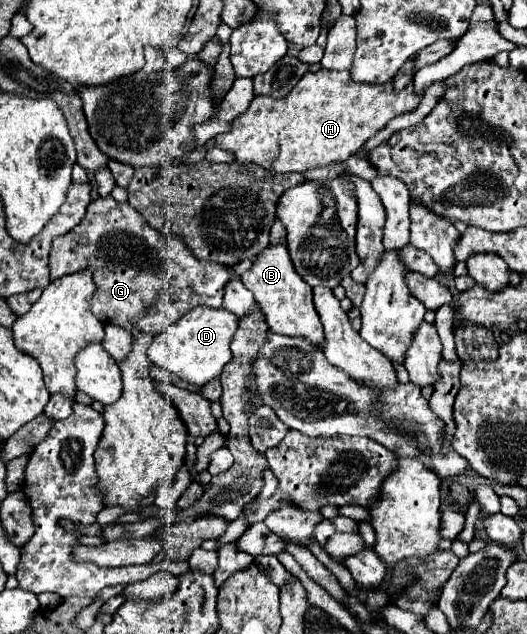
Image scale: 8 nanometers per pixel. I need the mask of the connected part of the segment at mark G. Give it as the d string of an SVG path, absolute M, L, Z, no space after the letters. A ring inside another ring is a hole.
M111 196L99 198L87 206L87 214L83 222L79 222L69 234L59 236L53 240L51 256L49 256L49 268L51 278L61 278L65 274L73 274L85 268L99 270L99 290L91 298L91 308L97 314L97 318L105 324L117 324L127 328L129 322L135 318L135 324L143 328L145 332L159 334L173 322L177 322L183 314L187 314L195 306L213 306L219 308L223 300L223 288L225 284L235 278L227 266L215 264L215 262L199 262L181 240L169 240L161 232L147 226L145 218L137 210L133 210L129 204L117 204ZM171 288L173 304L157 304L159 290Z

